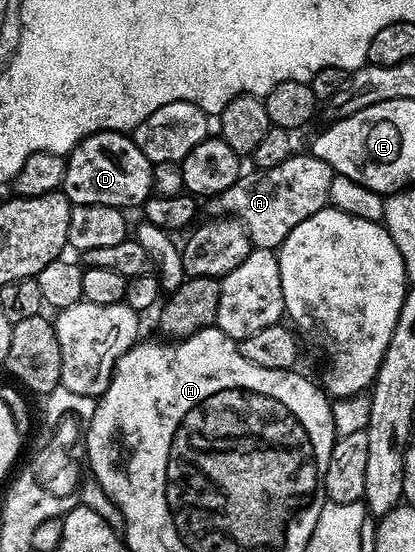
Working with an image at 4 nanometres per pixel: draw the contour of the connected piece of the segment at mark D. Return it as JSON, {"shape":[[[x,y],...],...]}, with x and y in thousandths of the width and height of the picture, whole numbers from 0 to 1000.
{"shape":[[[239,237],[224,245],[210,245],[188,264],[161,275],[164,299],[154,315],[154,337],[149,341],[157,357],[178,371],[265,371],[292,379],[308,375],[335,377],[366,344],[366,304],[359,292],[316,243],[294,237]]]}

